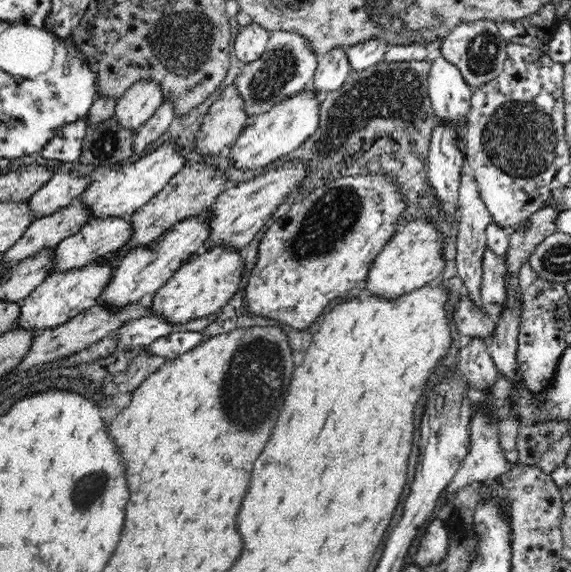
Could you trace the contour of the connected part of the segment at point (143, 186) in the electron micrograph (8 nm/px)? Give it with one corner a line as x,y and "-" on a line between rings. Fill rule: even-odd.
166,142
135,163
123,163
103,171
103,178
92,181
78,201
92,208
90,222
100,216
132,217
136,210
146,205
186,165
186,159
178,152
178,145

